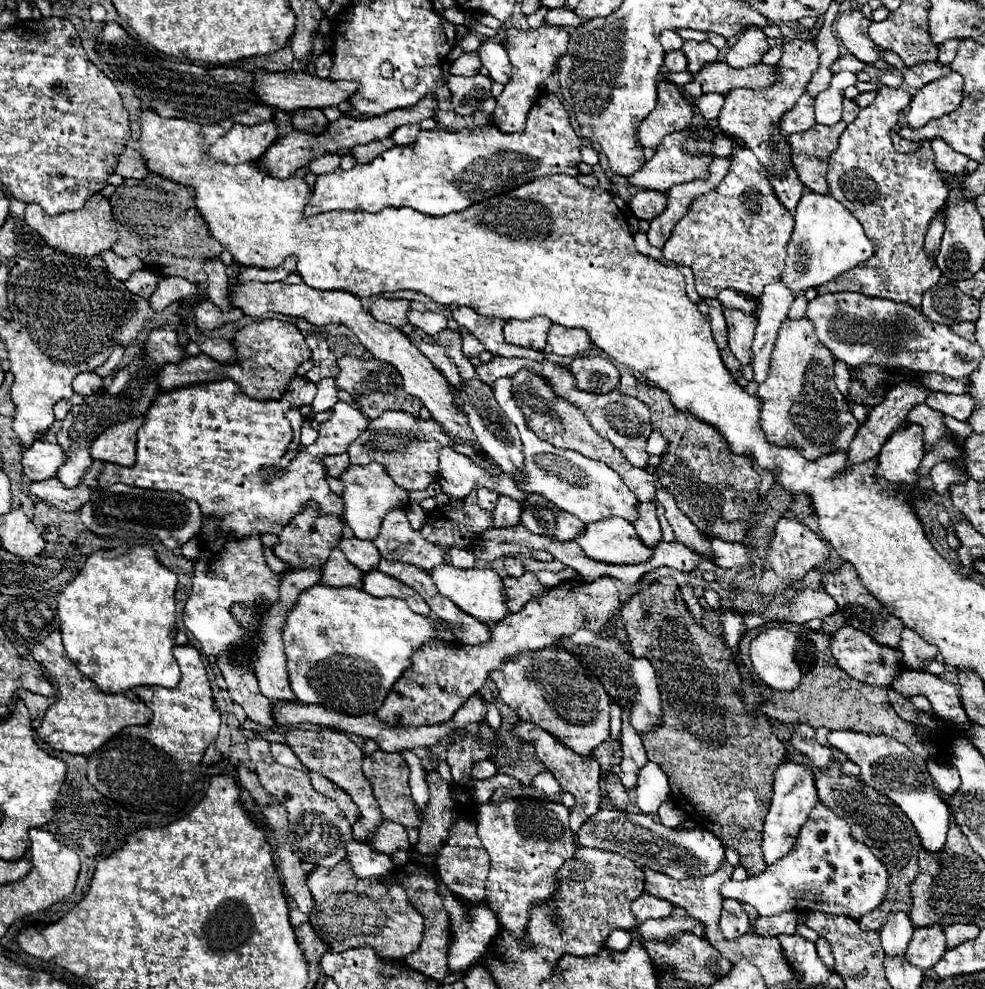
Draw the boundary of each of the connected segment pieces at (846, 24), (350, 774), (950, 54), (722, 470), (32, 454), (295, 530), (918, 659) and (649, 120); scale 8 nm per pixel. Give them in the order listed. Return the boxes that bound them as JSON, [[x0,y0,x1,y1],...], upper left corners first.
[[836,11,880,63],[286,729,382,843],[938,39,958,65],[618,369,760,543],[22,441,66,481],[274,503,344,569],[898,629,938,671],[638,81,694,149]]

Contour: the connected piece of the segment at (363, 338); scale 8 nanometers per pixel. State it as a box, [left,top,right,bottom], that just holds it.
[230,275,500,475]

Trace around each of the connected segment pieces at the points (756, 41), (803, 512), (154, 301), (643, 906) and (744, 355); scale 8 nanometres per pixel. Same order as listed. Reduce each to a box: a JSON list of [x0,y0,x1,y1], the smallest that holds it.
[[726,27,768,67],[790,495,814,519],[150,277,200,311],[632,893,674,923],[724,307,756,365]]

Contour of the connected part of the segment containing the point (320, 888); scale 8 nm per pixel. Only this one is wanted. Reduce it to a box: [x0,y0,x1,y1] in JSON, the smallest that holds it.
[306,861,424,959]

